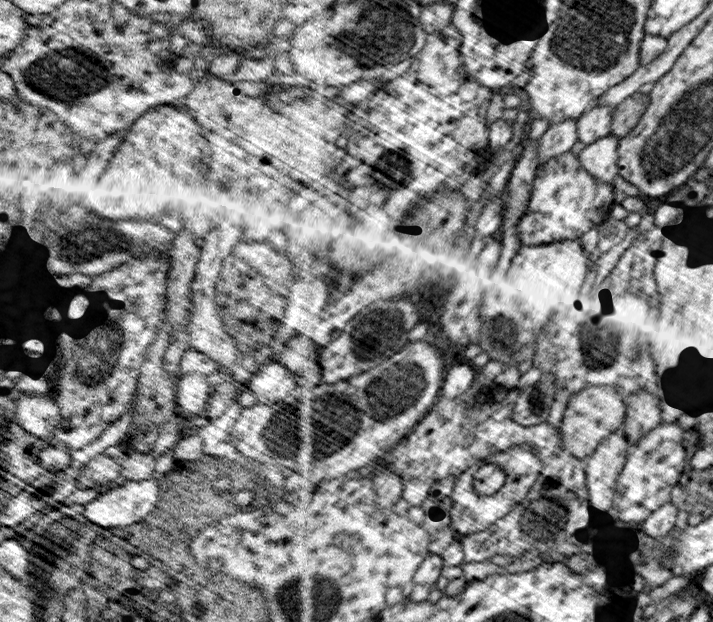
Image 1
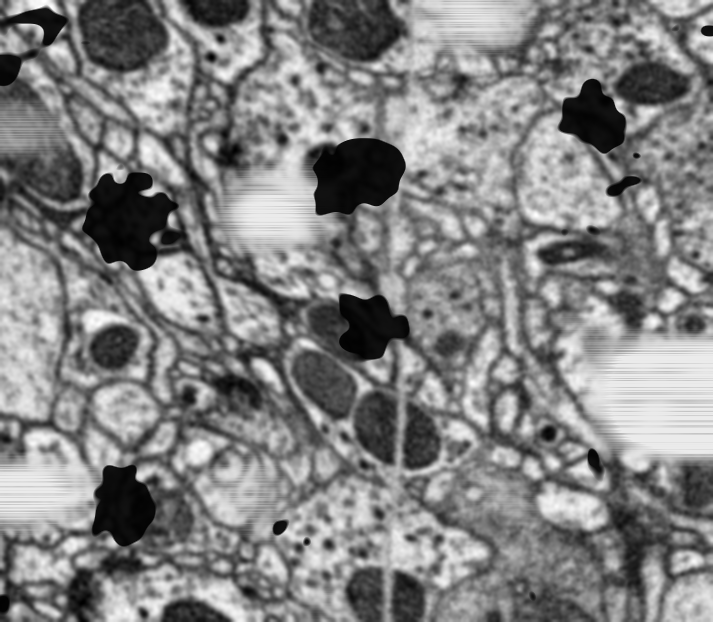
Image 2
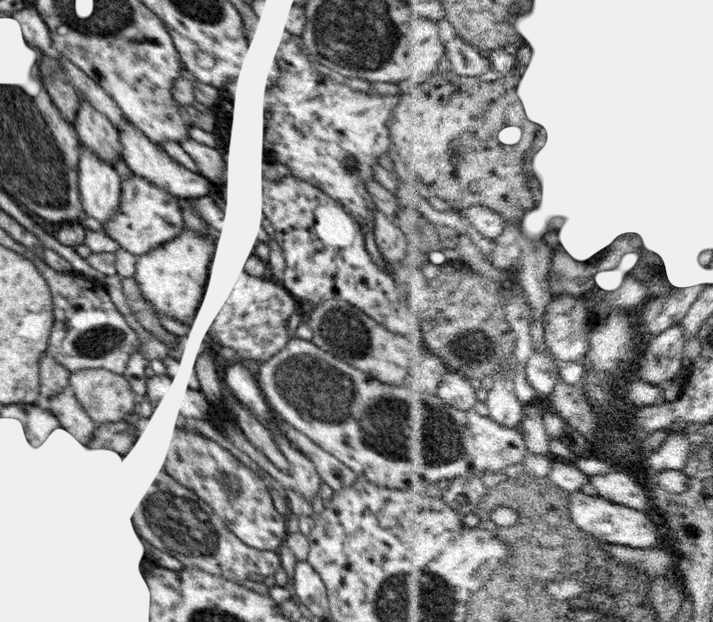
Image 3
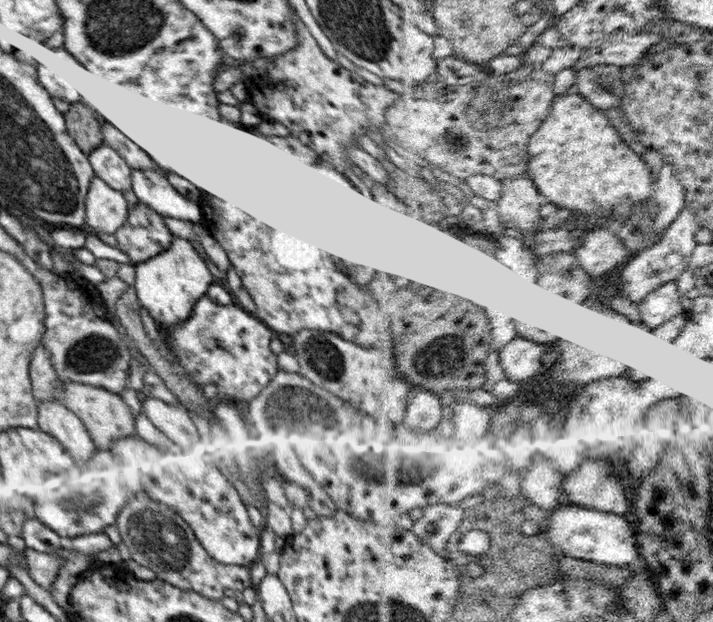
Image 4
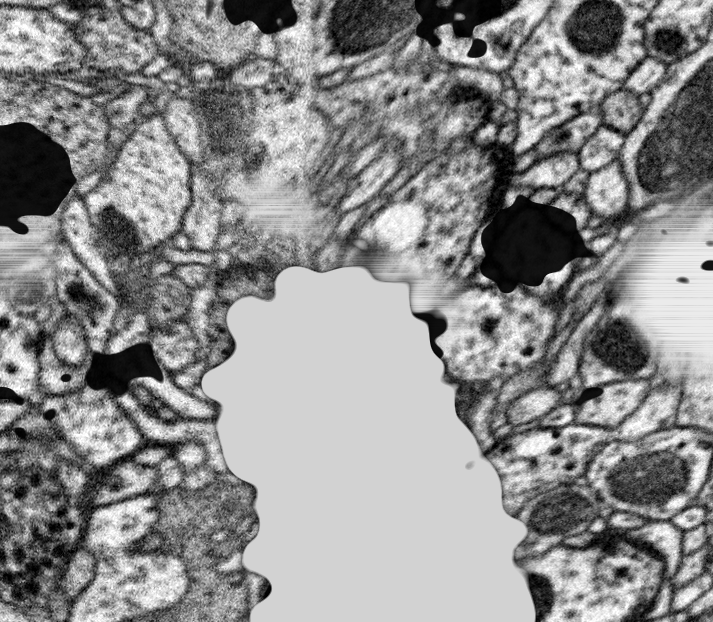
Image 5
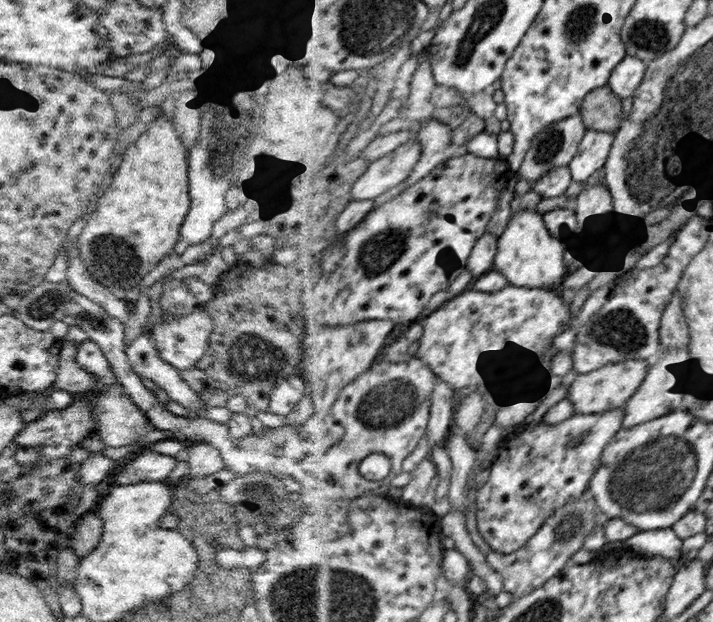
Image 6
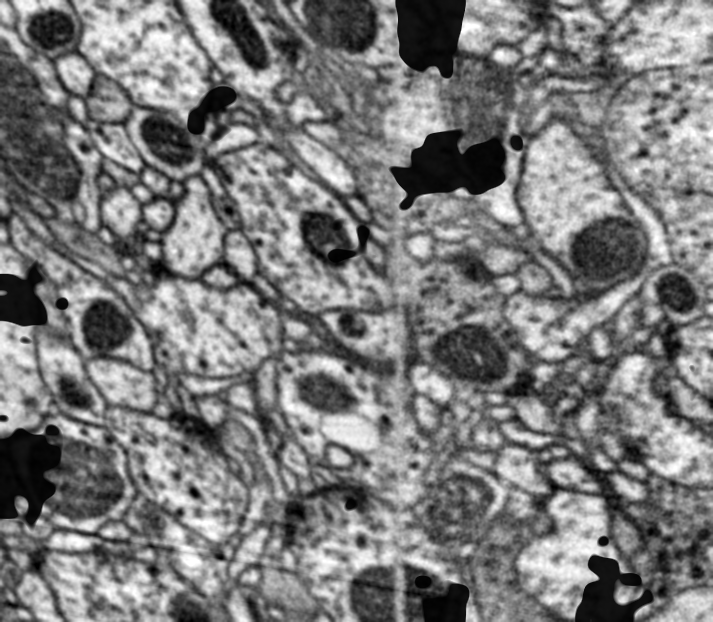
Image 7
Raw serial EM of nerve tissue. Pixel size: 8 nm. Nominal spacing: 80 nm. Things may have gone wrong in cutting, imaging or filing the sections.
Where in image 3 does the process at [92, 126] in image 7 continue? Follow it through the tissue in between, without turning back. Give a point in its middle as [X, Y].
[94, 130]

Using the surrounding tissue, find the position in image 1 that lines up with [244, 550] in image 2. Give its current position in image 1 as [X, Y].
[457, 558]

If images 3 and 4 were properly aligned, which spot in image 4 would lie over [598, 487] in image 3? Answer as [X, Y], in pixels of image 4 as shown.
[580, 488]

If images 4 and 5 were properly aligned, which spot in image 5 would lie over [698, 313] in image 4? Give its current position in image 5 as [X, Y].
[28, 343]

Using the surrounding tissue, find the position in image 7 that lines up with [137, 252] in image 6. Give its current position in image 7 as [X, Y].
[576, 238]

